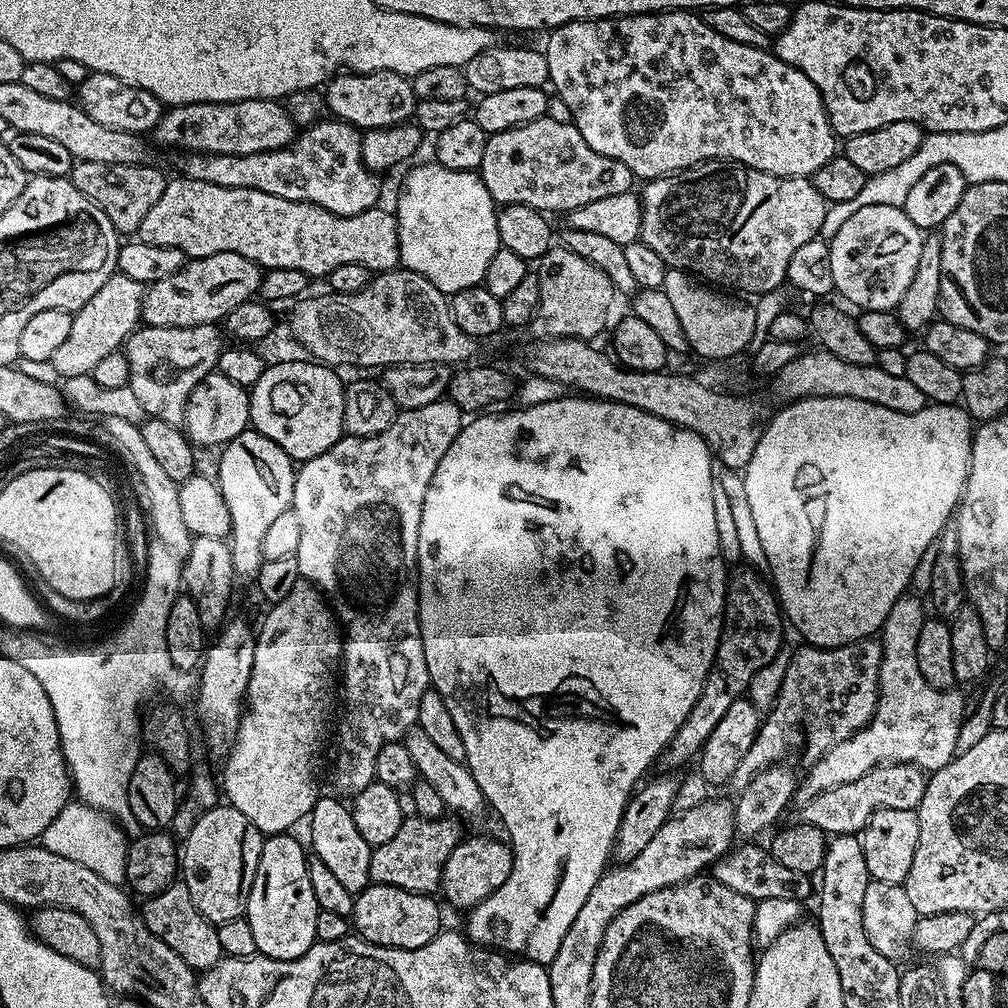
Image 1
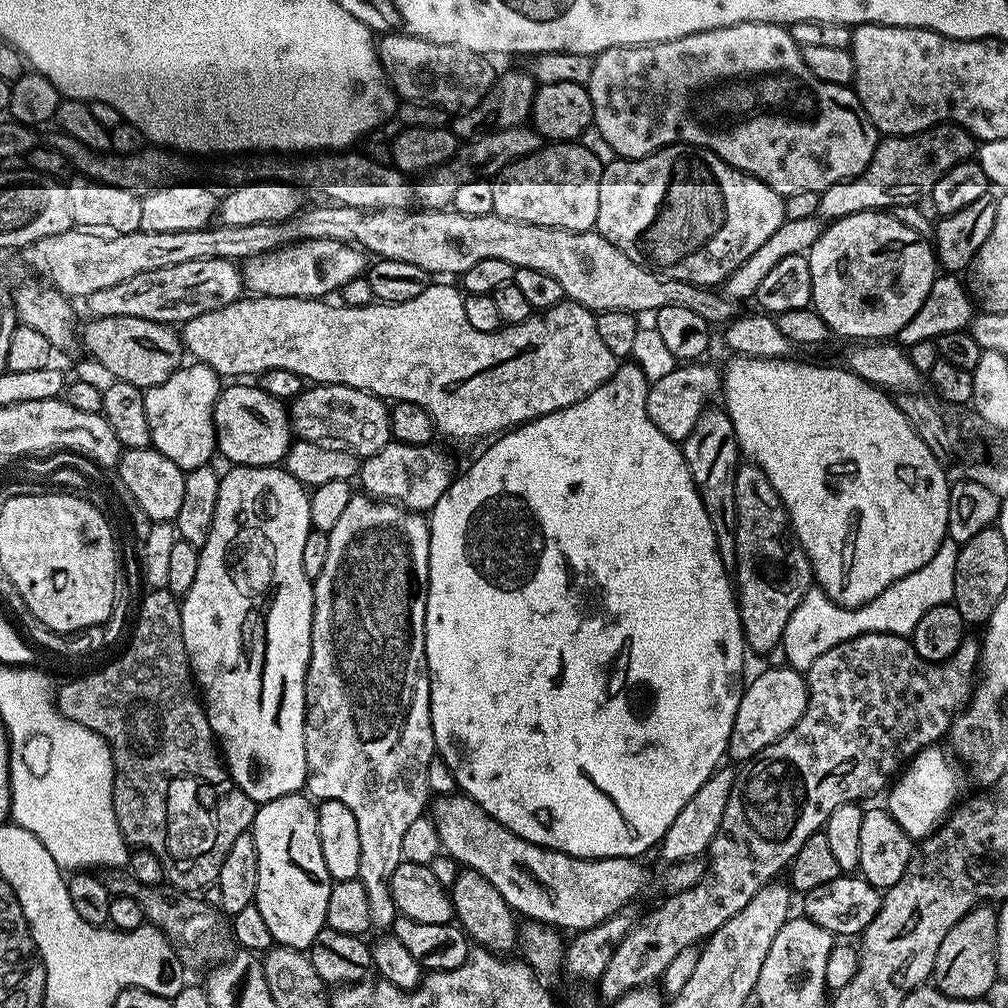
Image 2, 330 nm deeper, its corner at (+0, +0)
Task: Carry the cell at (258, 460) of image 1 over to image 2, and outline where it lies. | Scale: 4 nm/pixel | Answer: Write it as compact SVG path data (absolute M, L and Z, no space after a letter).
M232 460L228 465L226 464L215 473L217 476L214 476L214 532L210 534L210 550L206 550L203 560L200 561L200 577L196 594L184 616L186 650L190 654L190 670L194 674L196 688L200 691L204 713L208 716L212 735L216 737L222 749L229 777L248 797L255 800L257 805L261 805L283 796L299 793L308 779L304 741L303 678L306 671L304 639L308 629L310 585L302 578L302 542L309 536L306 530L306 488L295 475L291 476L288 468L271 468L265 464L255 464L245 460Z

